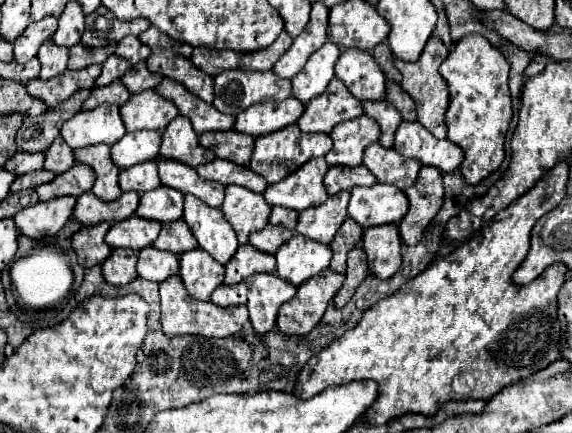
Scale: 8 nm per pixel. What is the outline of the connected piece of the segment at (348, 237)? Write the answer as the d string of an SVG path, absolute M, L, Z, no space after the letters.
M350 218L340 226L336 238L332 240L330 248L334 252L332 256L332 262L330 262L330 268L334 272L346 272L346 256L352 248L360 246L362 242L362 230L360 226L356 226L356 222L352 222Z

